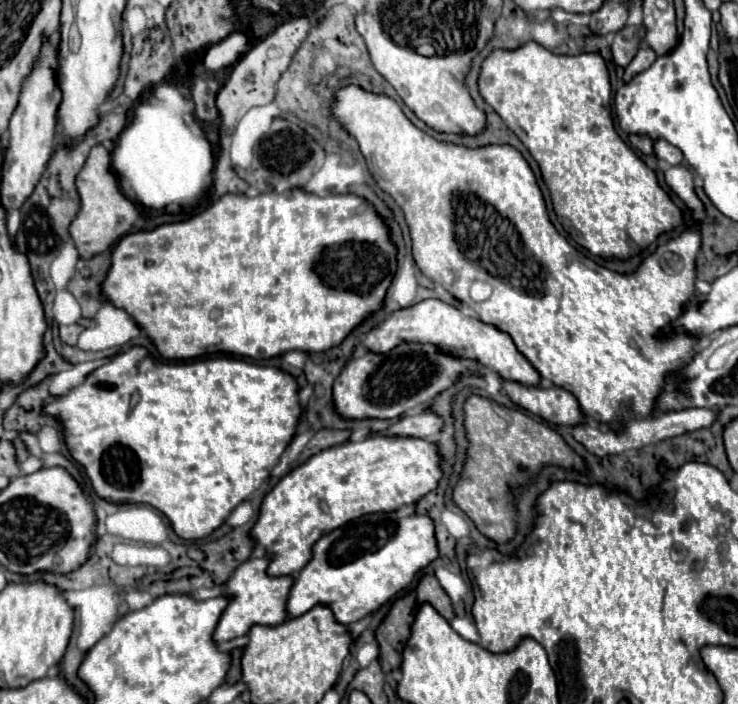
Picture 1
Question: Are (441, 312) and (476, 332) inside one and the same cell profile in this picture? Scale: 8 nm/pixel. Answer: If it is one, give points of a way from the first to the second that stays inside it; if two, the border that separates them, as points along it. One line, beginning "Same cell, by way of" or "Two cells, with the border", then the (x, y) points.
Same cell, by way of (451, 323)

